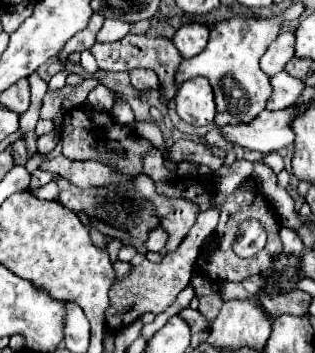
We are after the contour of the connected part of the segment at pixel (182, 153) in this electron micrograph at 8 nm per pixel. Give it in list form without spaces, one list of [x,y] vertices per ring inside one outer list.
[[[186,139],[176,141],[168,151],[170,151],[170,159],[176,163],[194,161],[194,163],[210,167],[212,171],[218,171],[224,165],[224,161],[220,157],[216,157],[210,149],[206,149],[200,143],[194,143],[194,141],[186,141]]]

